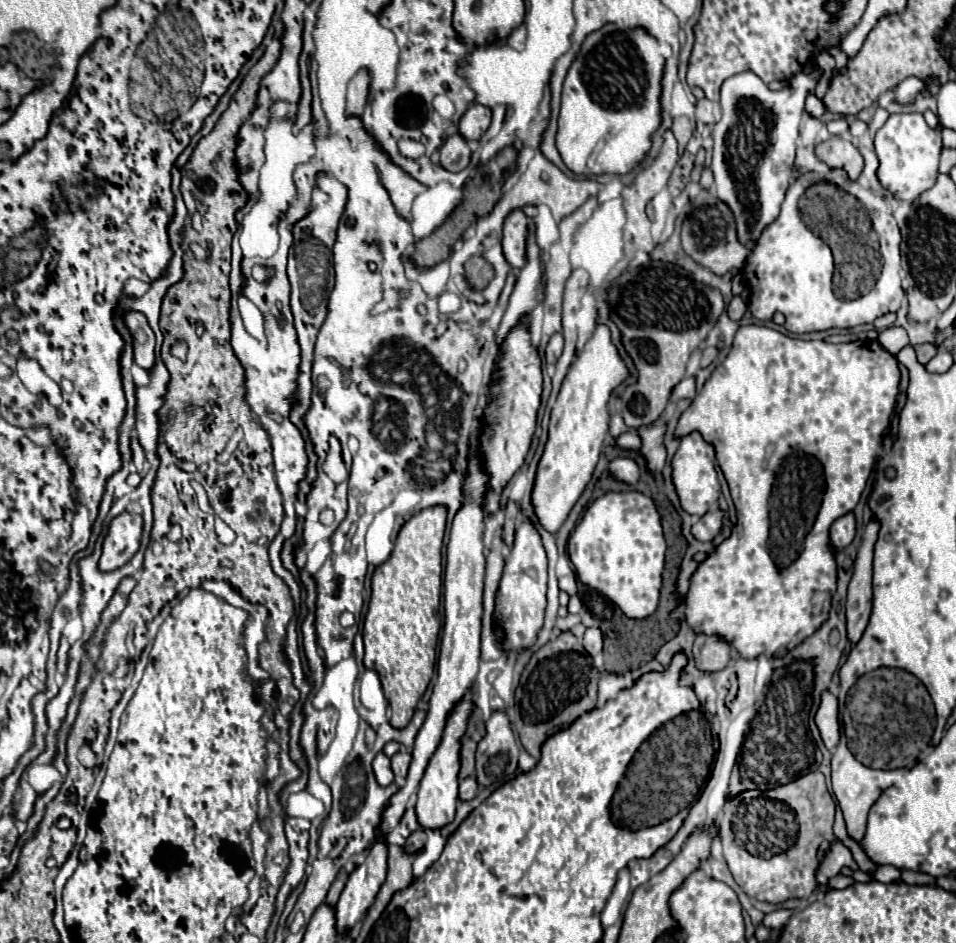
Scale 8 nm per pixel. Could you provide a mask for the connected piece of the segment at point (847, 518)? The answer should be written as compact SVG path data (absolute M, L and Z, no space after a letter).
M852 513L836 519L830 527L830 547L834 549L834 553L848 547L852 543L854 535L856 535L856 525L854 525L854 515Z

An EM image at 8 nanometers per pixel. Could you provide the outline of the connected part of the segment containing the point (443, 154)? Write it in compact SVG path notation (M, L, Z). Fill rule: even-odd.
M454 133L450 135L444 145L440 147L440 165L448 171L462 171L470 165L470 147L468 147L468 141L460 135L460 133Z

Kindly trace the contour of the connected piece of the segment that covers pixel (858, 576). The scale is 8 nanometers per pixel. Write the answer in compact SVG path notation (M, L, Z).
M870 521L866 525L862 545L858 549L858 559L854 565L854 575L848 585L846 599L846 625L848 625L848 641L858 643L862 637L870 609L872 609L872 549L878 537L878 521Z

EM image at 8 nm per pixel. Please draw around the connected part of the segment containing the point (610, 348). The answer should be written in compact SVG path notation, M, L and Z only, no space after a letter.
M598 323L592 337L586 341L582 351L572 361L566 379L562 381L562 389L558 393L550 417L548 443L538 463L532 503L540 523L550 533L556 533L560 529L570 509L590 483L610 427L610 411L608 411L610 395L628 377L630 371L624 359L620 357L616 345L612 343L610 329L604 323Z

